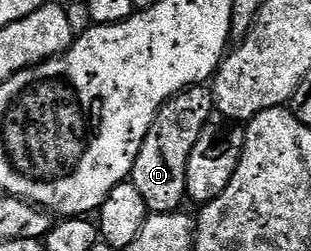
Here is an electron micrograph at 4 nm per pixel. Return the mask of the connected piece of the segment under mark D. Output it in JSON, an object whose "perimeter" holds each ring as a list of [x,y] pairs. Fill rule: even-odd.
{"perimeter":[[[206,84],[186,87],[179,94],[169,98],[158,110],[129,177],[136,192],[144,196],[144,204],[150,214],[175,213],[181,207],[178,205],[187,201],[188,156],[192,156],[192,148],[196,148],[196,140],[200,140],[202,131],[211,125],[210,114],[214,113],[214,91]]]}

